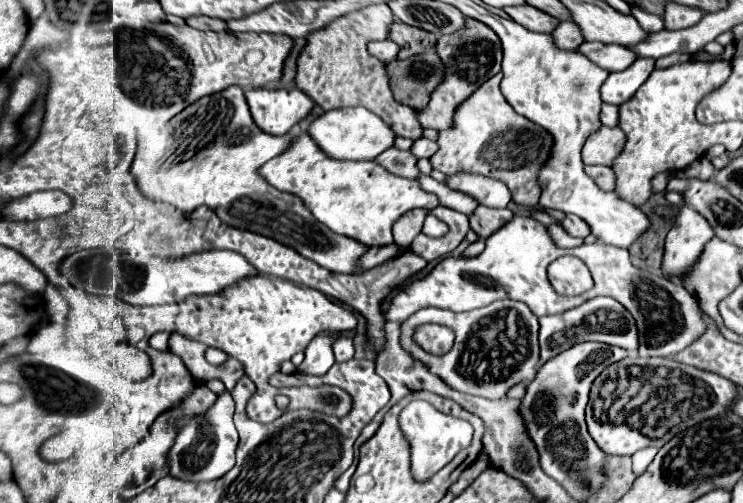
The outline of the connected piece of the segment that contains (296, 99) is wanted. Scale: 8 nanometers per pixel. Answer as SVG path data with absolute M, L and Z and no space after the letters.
M249 88L245 98L255 124L273 136L287 134L291 126L303 120L313 108L313 102L307 98L307 94L297 88Z

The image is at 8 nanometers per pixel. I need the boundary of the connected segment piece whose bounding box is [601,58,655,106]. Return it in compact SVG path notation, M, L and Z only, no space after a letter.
M637 58L629 68L609 74L605 84L601 86L603 102L617 106L627 102L639 90L639 86L649 78L653 70L655 70L653 58Z

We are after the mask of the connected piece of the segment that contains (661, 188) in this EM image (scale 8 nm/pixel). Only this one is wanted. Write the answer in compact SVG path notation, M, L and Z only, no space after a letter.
M665 171L665 172L657 174L651 180L653 193L664 192L665 191L667 183L668 183L669 178L670 178L670 174L671 174L671 176L674 176L674 174L672 172Z

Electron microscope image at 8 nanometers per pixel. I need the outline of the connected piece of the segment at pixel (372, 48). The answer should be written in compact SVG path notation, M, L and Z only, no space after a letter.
M391 40L369 42L367 48L369 48L369 54L371 54L371 56L379 58L379 60L385 62L385 64L389 64L391 60L395 60L395 56L397 56L397 52L399 52L399 46L397 46L395 42L391 42Z

